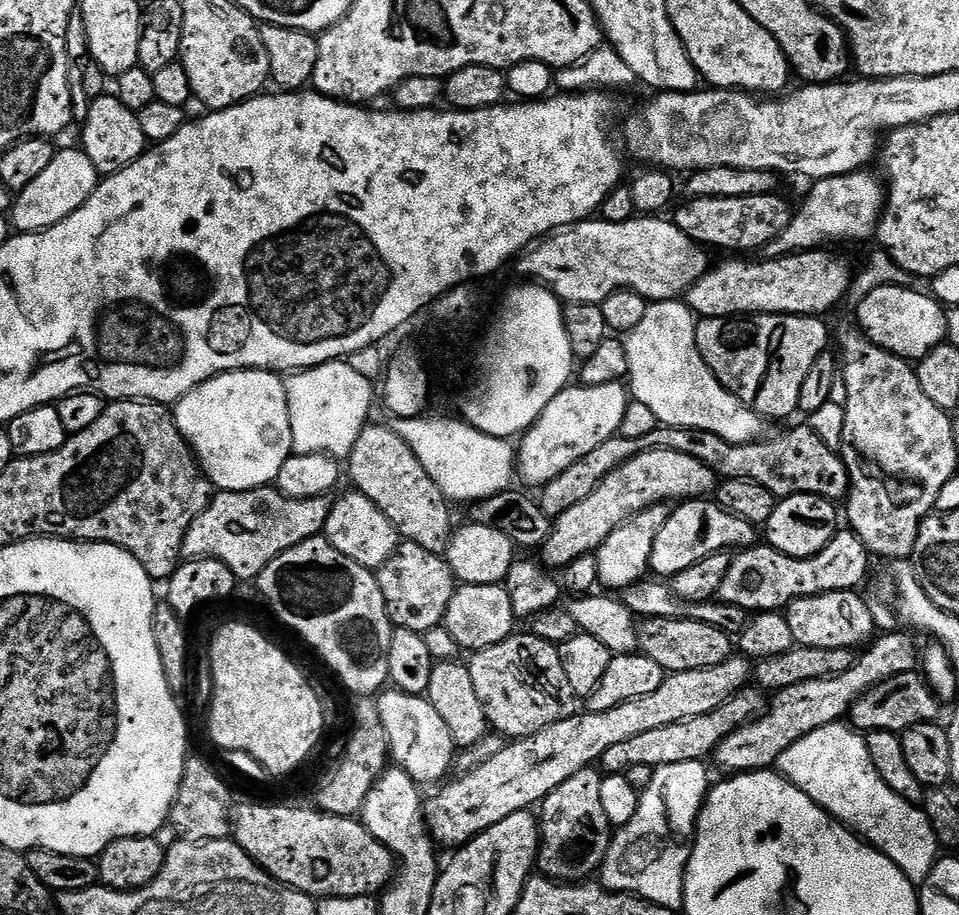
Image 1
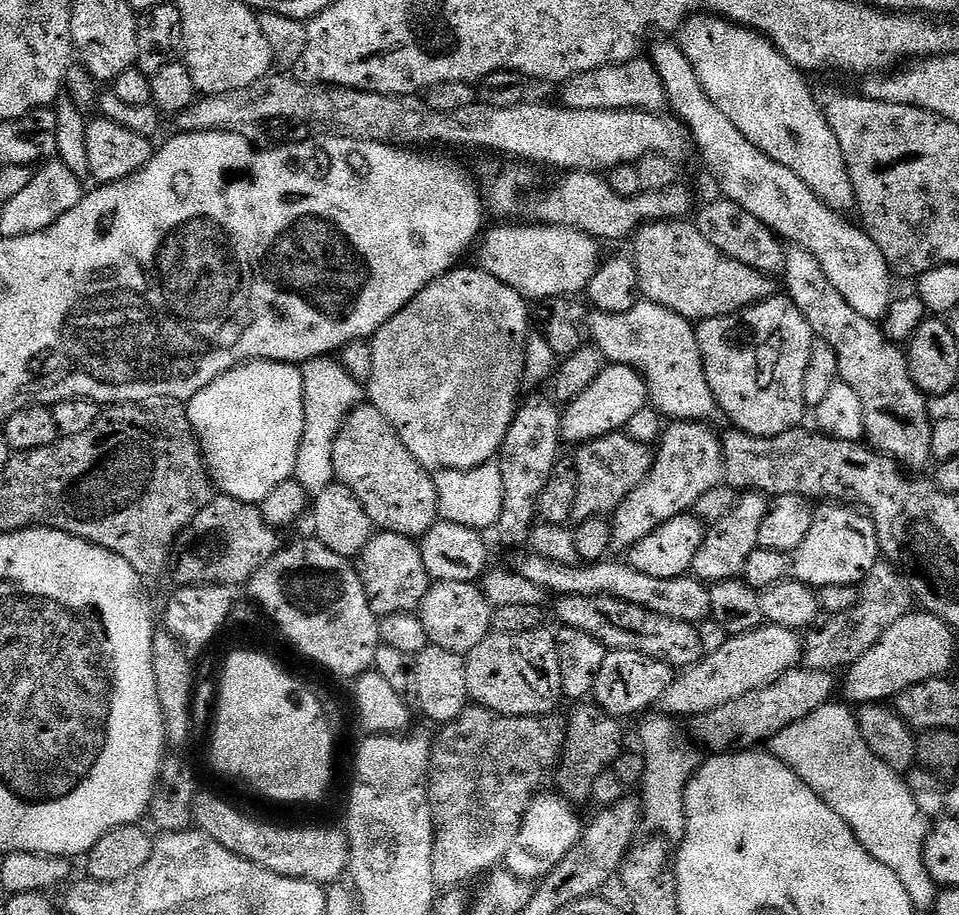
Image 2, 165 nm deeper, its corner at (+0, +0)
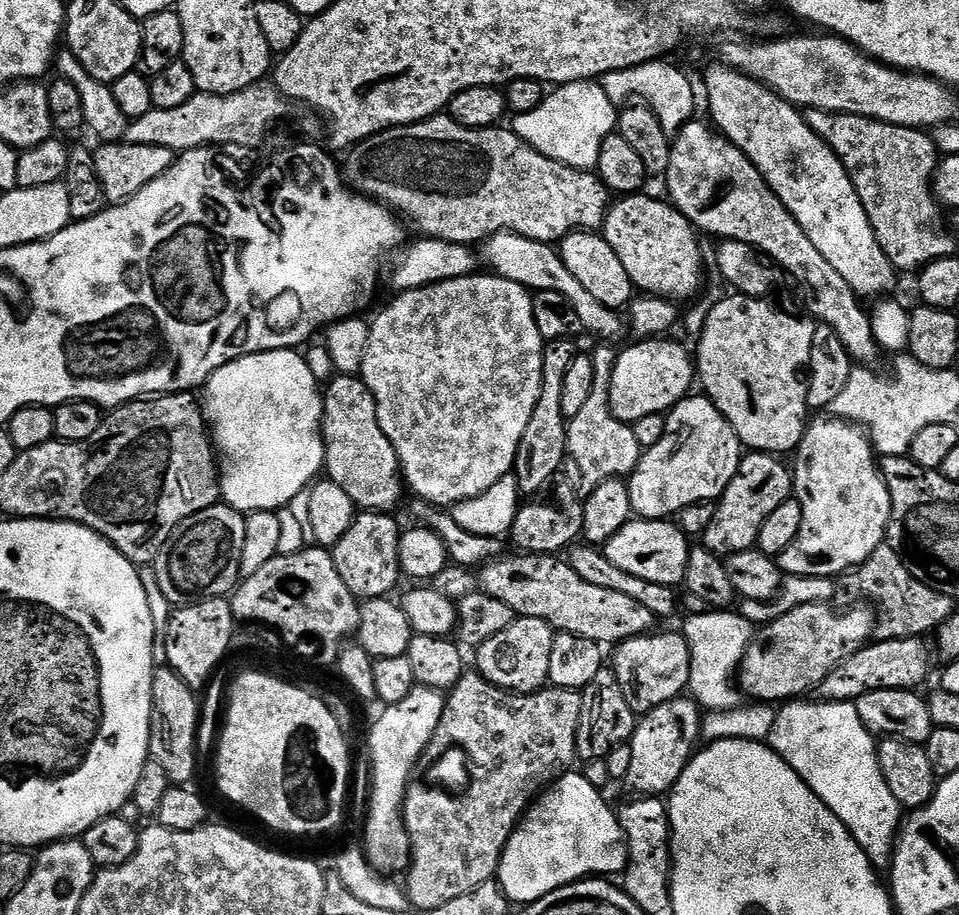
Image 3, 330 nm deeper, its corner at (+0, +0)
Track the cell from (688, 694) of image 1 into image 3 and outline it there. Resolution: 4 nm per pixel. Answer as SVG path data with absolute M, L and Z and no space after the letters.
M827 603L798 606L777 620L763 625L753 635L746 654L740 659L738 687L745 697L756 702L792 702L804 698L808 691L819 689L822 678L834 670L847 656L873 639L876 631L876 613L868 606L848 606L845 612L835 612Z

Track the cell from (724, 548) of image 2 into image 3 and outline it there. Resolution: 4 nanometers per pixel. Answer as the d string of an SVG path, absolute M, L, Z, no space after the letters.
M749 451L741 455L738 474L730 478L730 486L715 501L716 513L702 537L703 547L727 558L736 552L751 552L762 530L762 522L774 514L774 509L790 499L794 492L794 472L783 464L779 455L770 452Z

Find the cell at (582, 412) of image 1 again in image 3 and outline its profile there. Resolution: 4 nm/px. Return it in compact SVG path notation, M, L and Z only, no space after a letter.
M644 338L617 355L606 403L625 424L646 418L646 414L667 413L693 391L693 353L668 339L672 338Z

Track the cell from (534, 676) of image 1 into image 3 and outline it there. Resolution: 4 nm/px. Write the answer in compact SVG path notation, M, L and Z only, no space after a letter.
M522 616L513 619L502 634L494 634L490 642L475 649L475 671L489 682L508 692L539 692L548 684L550 674L550 646L554 630L542 618Z

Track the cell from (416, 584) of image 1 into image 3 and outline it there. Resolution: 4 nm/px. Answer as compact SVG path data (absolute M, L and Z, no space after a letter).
M361 511L356 520L342 534L341 540L330 549L334 558L334 566L338 566L338 574L342 582L346 582L346 590L354 593L357 601L373 600L379 596L391 597L392 591L402 581L400 570L400 533L401 525L396 525L395 515L387 512Z

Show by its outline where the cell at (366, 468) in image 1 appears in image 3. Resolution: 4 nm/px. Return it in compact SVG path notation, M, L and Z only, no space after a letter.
M335 375L327 381L322 392L324 398L324 419L322 431L324 433L324 468L327 479L338 482L346 494L356 503L357 509L369 512L391 513L392 508L400 504L400 495L406 492L406 485L400 471L400 459L386 434L382 434L382 426L378 422L376 413L376 399L370 394L360 376Z

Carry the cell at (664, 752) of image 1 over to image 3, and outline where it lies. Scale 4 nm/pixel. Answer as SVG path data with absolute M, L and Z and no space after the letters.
M919 636L869 642L853 656L847 656L842 663L834 666L834 670L830 670L826 678L822 678L818 689L819 699L825 704L847 704L862 698L862 694L870 694L870 690L919 689L919 684L927 678L928 671L932 668L931 655L933 656L933 653L930 651L929 641Z

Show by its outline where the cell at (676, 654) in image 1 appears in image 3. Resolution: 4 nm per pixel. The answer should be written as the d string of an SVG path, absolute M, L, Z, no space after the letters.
M508 554L483 565L478 572L478 588L490 598L506 602L506 606L510 606L517 617L542 618L542 622L546 622L556 632L578 634L601 646L615 646L635 636L647 636L657 627L658 617L650 614L646 606L634 602L634 598L626 594L582 582L582 578L574 574L567 559L556 554L515 555Z

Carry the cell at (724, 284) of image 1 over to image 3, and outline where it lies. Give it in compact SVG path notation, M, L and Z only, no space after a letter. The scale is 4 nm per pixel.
M621 195L617 199L620 201L617 204L615 201L609 207L602 229L604 240L610 242L610 250L614 250L622 266L626 266L626 274L630 274L633 289L650 296L662 296L673 302L688 300L699 290L700 283L704 280L704 256L700 253L699 242L696 241L697 229L671 203L644 195Z

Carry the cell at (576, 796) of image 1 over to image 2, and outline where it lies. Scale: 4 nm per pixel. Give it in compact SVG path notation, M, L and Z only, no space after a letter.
M580 702L575 705L572 717L567 717L566 727L568 736L564 740L564 750L555 769L555 787L559 795L563 796L569 804L581 806L588 804L592 799L594 778L598 774L609 771L620 753L625 751L624 728L617 717L606 710L602 710L595 702Z

